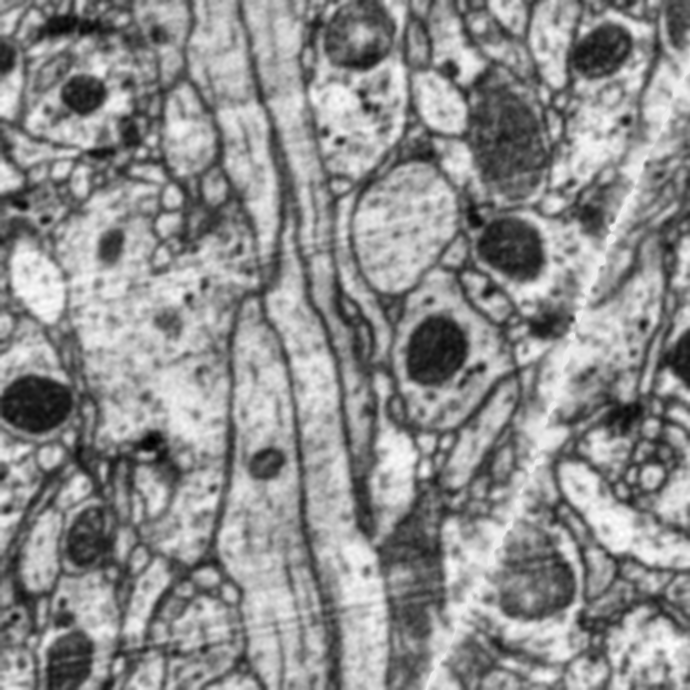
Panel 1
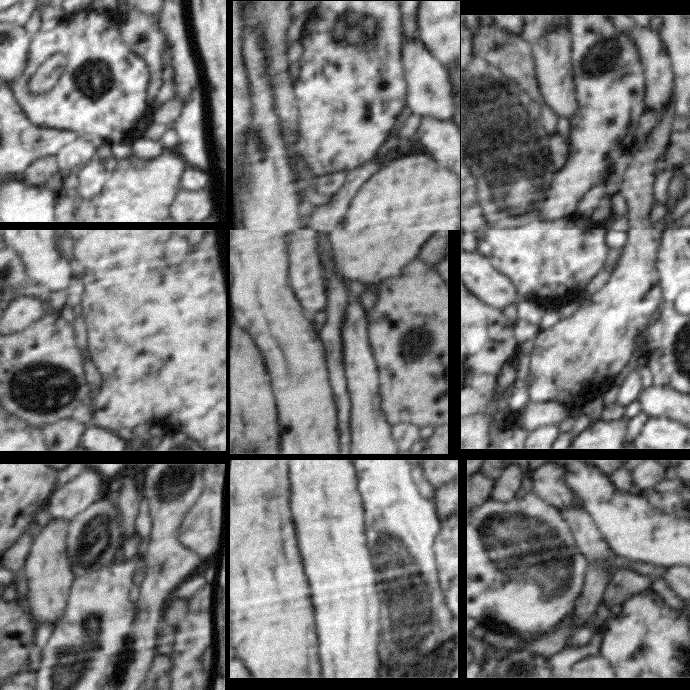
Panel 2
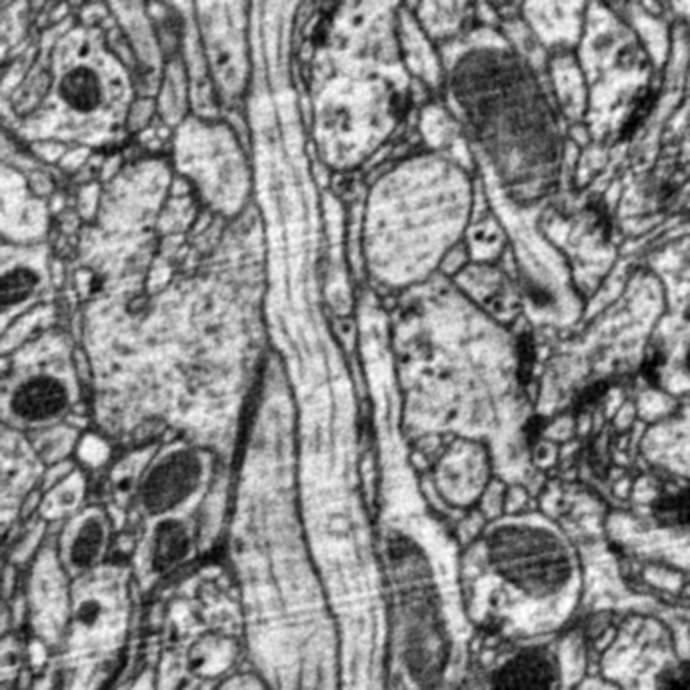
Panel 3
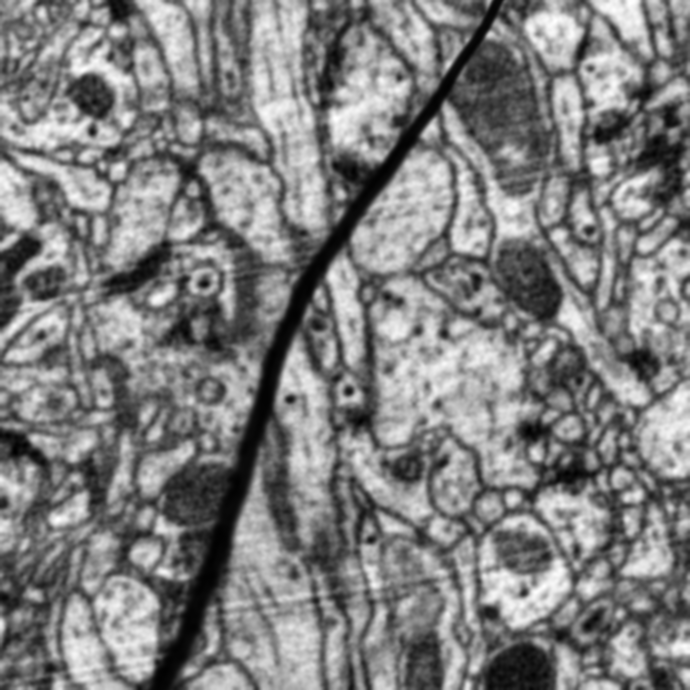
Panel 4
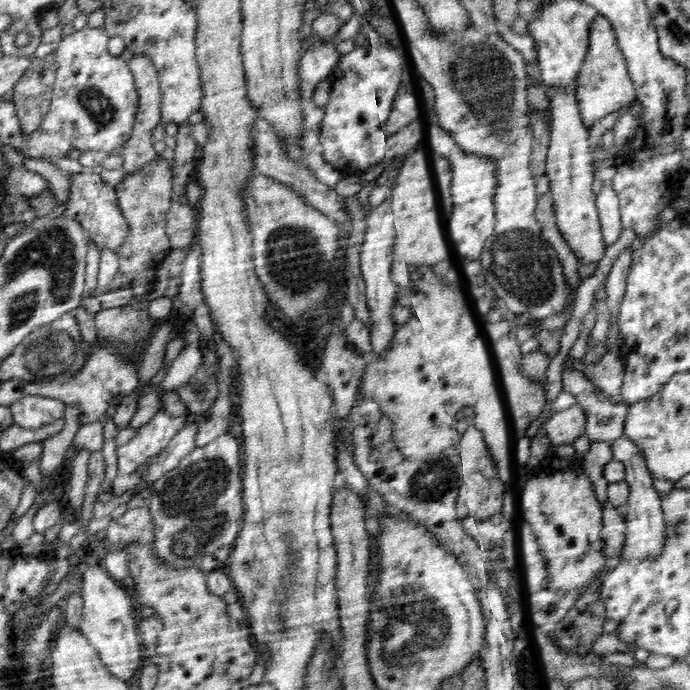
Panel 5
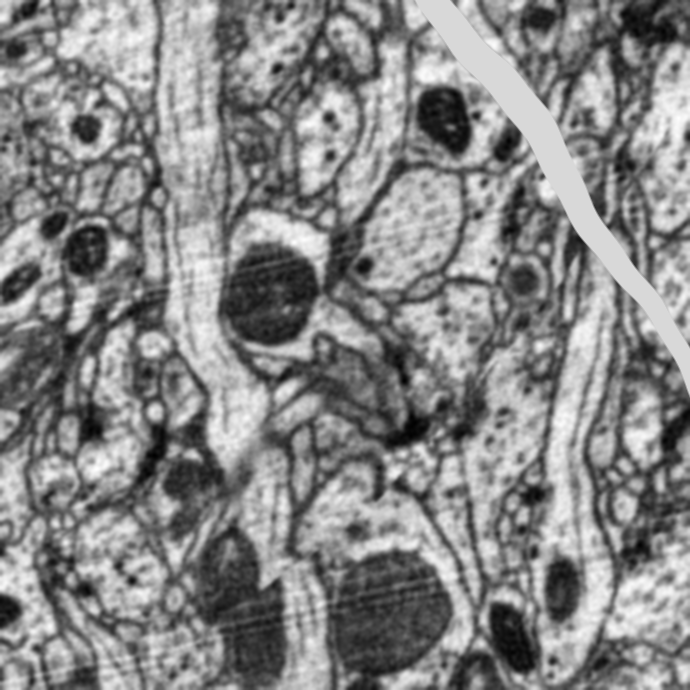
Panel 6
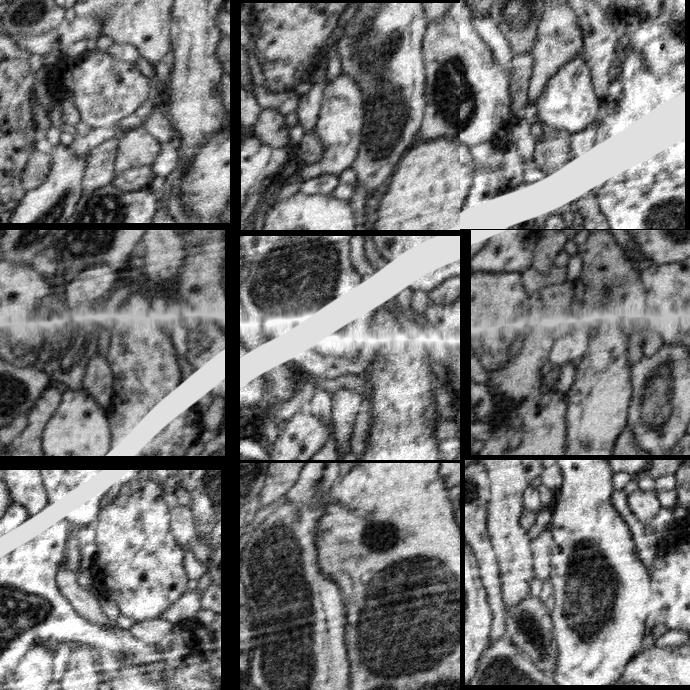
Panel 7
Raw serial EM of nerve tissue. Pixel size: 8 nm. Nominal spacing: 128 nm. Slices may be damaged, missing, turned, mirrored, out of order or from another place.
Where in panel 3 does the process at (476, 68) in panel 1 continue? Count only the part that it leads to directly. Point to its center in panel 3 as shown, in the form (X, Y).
(448, 11)

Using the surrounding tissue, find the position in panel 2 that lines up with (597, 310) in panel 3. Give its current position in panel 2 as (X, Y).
(590, 299)

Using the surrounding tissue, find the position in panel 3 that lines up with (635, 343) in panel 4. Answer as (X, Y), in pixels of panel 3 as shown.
(641, 346)

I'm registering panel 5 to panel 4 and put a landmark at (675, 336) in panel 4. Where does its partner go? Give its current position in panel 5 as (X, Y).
(669, 329)

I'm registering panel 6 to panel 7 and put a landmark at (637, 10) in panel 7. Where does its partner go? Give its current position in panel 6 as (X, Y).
(670, 26)

